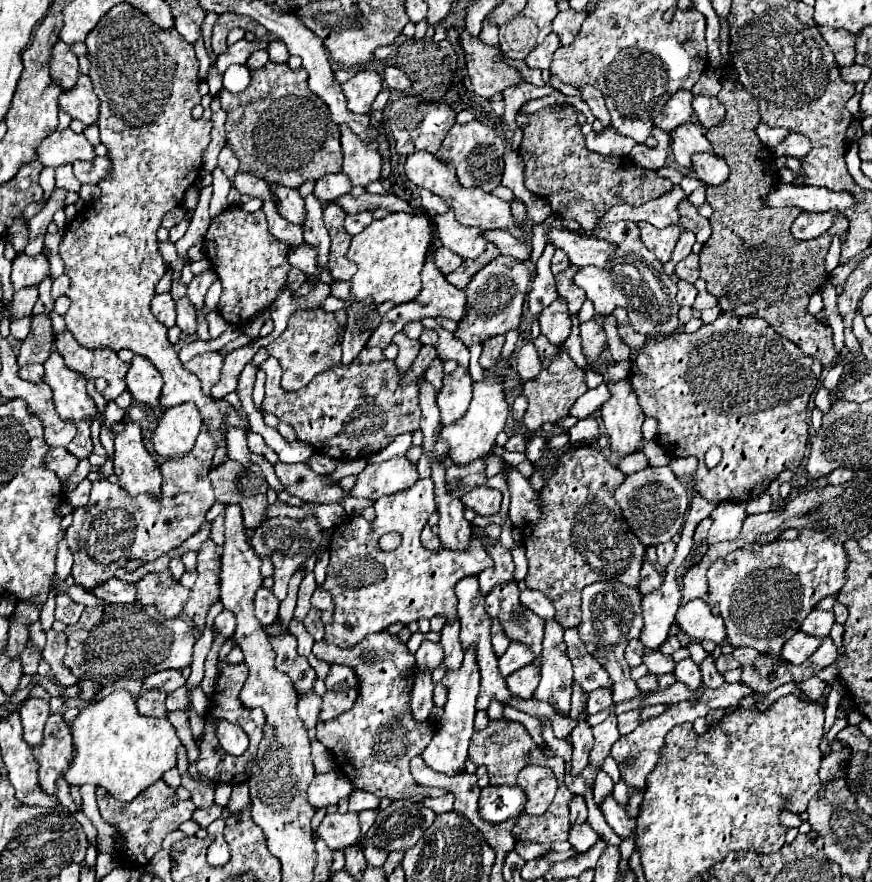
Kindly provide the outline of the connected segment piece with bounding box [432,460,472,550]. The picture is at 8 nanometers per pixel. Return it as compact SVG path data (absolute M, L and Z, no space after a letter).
M442 460L432 462L432 480L434 480L434 496L436 496L436 508L440 514L438 520L438 536L444 546L448 548L466 548L468 538L472 536L470 522L464 518L464 504L454 498L446 488L446 470L442 466Z

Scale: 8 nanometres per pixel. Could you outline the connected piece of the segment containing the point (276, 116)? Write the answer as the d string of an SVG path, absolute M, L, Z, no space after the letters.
M268 62L268 64L264 64L260 70L254 70L254 72L252 72L250 86L248 86L244 92L240 92L240 94L232 94L232 92L228 92L228 90L222 90L222 92L220 92L222 110L228 114L228 118L226 118L226 144L224 144L224 146L230 148L230 150L236 154L236 158L240 160L240 170L242 170L242 172L248 172L248 174L252 174L252 176L256 176L256 178L264 178L264 180L270 182L270 184L276 182L276 184L286 186L286 188L298 188L300 184L304 184L304 182L308 182L308 180L320 180L322 176L332 174L332 172L338 172L338 170L342 168L340 128L332 122L328 106L326 106L316 94L312 94L312 92L308 90L306 78L308 78L308 76L306 76L306 70L304 70L304 68L292 70L292 68L288 68L288 64L272 64L272 62Z

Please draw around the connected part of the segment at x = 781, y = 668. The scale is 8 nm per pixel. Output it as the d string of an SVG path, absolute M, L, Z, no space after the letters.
M826 636L826 638L822 640L822 644L818 646L818 650L816 650L806 662L802 662L802 664L798 664L798 666L796 666L796 664L790 664L790 662L776 660L776 658L772 658L772 654L756 652L756 650L750 650L750 648L736 648L736 650L732 652L732 656L742 664L742 670L744 670L742 682L744 682L744 684L752 686L752 690L770 692L770 690L774 690L774 688L778 688L778 686L782 686L782 684L788 684L788 682L798 684L798 682L802 682L802 680L812 678L818 670L830 666L830 664L836 660L838 652L836 652L836 644L832 642L832 638Z

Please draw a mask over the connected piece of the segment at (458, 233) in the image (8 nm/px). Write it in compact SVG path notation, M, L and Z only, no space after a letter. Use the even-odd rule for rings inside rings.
M448 210L442 216L434 216L434 224L436 224L436 230L438 230L440 244L450 248L452 252L462 256L464 260L466 258L478 258L488 244L480 236L480 230L474 230L470 226L462 226L454 218L452 210Z

